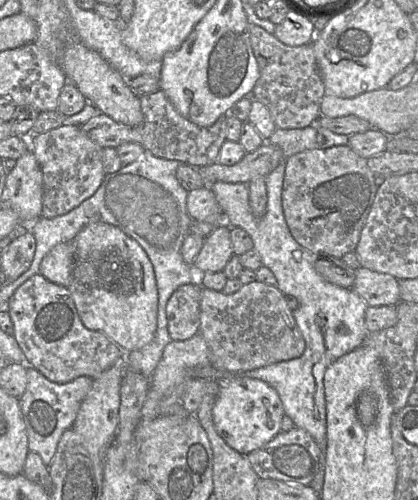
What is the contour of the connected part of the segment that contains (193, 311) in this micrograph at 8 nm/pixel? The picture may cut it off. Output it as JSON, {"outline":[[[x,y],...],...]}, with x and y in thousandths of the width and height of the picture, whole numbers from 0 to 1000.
{"outline":[[[464,562],[426,574],[404,596],[397,632],[409,680],[447,680],[476,664],[481,578]]]}

